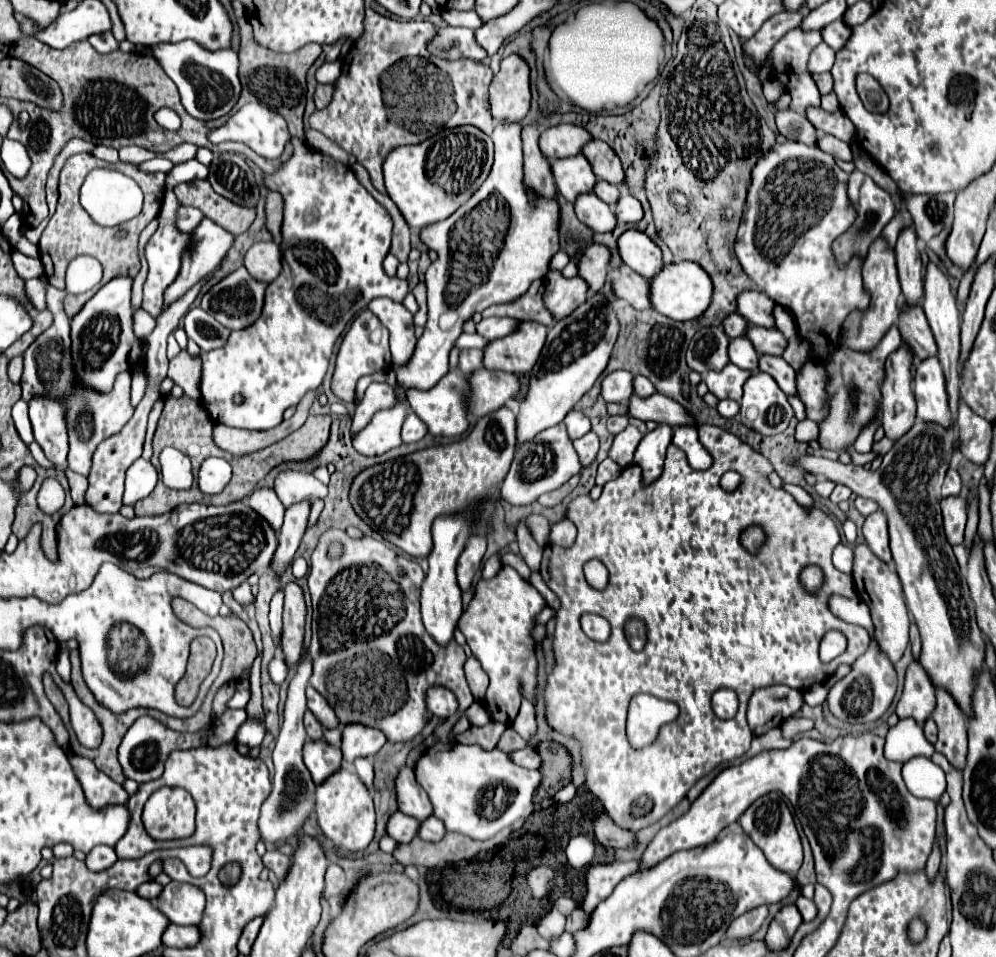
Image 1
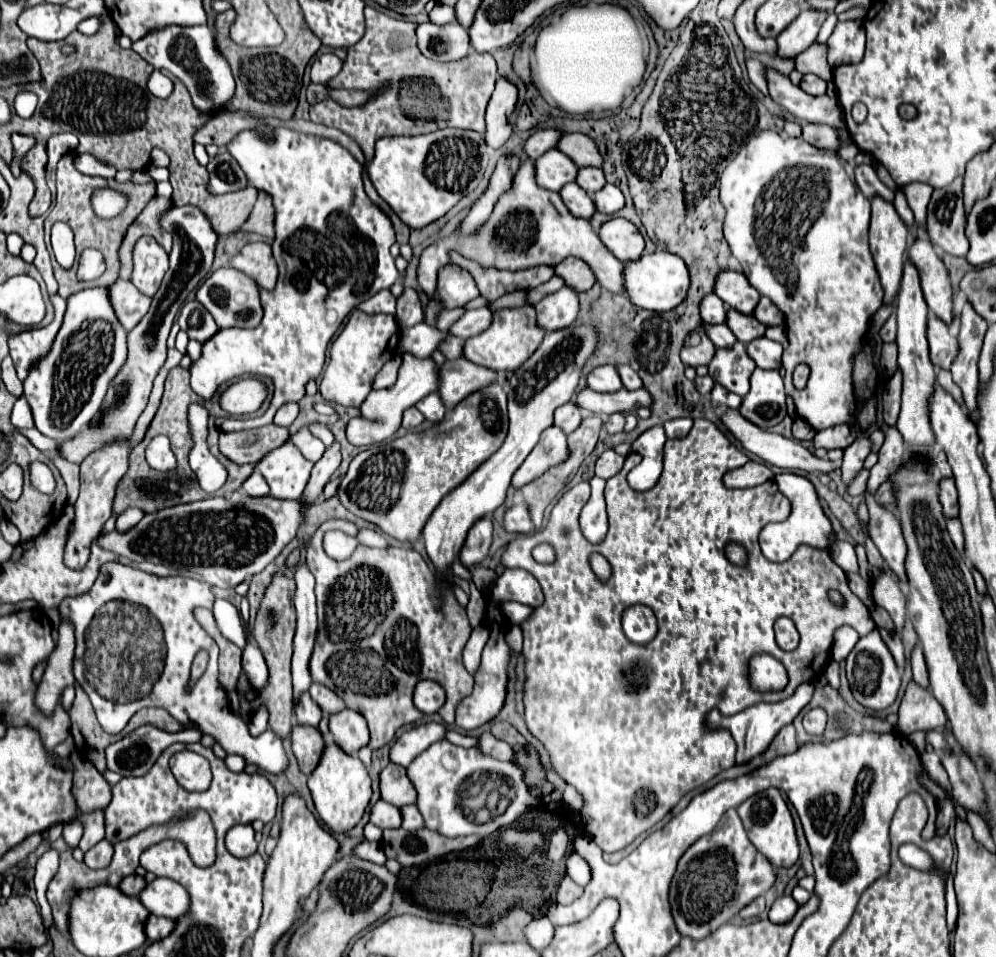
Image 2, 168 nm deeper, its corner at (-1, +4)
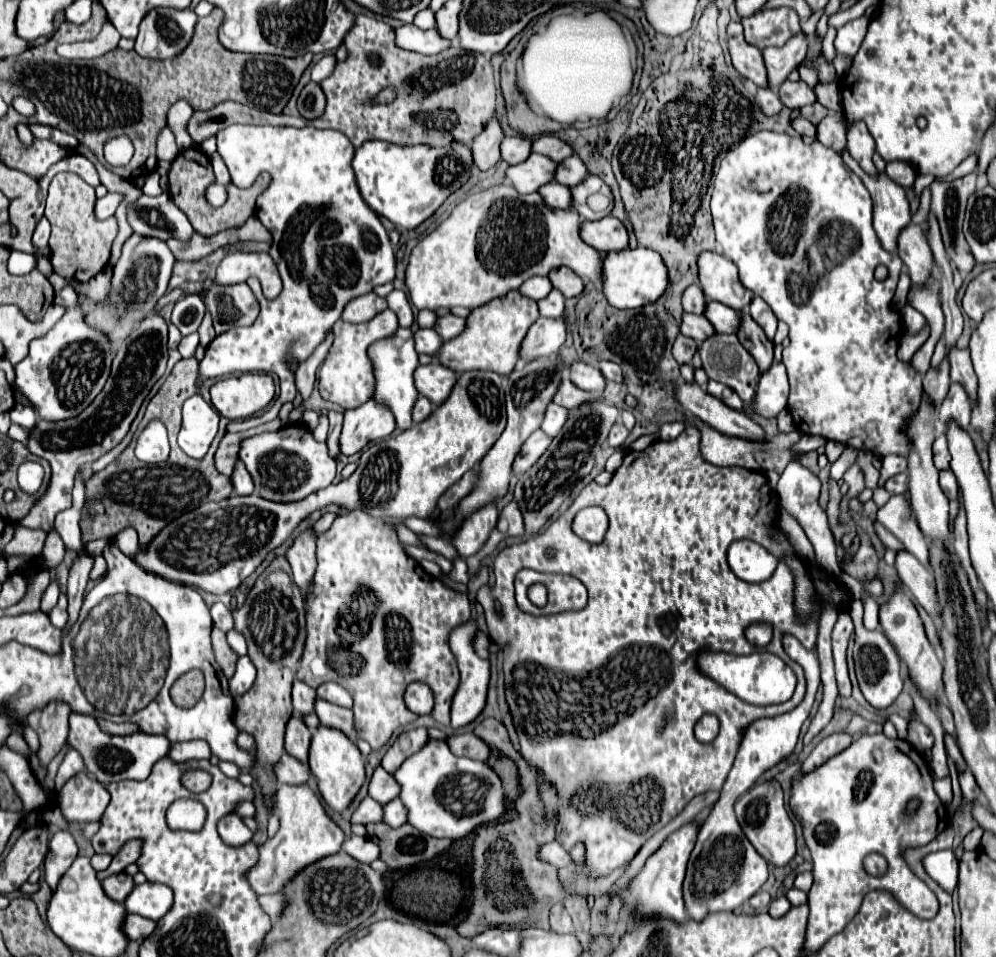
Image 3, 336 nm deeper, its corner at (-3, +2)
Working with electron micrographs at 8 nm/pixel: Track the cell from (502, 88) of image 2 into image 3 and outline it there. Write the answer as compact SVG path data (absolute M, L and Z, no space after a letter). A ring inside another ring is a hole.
M493 119L485 129L483 133L479 133L475 139L473 139L473 145L471 145L471 153L473 153L473 163L481 169L481 171L487 171L491 169L493 165L499 163L499 143L503 139L503 131L497 123L497 119Z

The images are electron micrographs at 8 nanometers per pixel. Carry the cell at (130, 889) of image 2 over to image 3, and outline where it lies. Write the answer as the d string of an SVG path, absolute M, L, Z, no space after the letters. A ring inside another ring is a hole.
M117 873L117 875L105 877L101 881L101 887L105 889L109 899L113 899L117 903L123 903L125 897L129 895L129 891L133 889L133 879L127 873Z

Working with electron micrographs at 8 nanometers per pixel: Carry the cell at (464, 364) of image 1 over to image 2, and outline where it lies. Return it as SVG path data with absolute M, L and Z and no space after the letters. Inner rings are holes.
M451 335L451 337L447 337L447 339L439 345L439 349L445 353L447 359L459 359L459 357L463 357L463 339Z

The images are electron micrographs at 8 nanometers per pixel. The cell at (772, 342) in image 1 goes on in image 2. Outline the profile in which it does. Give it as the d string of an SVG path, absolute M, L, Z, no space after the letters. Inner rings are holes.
M731 309L727 313L727 325L731 327L731 331L735 333L735 337L743 345L751 343L751 339L759 339L759 335L765 335L765 329L767 329L753 315L743 315L743 313L735 311L735 309Z

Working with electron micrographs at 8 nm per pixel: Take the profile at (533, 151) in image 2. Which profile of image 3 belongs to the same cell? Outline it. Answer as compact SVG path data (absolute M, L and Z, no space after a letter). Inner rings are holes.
M505 137L501 141L501 159L509 165L525 161L531 153L531 139L525 137Z

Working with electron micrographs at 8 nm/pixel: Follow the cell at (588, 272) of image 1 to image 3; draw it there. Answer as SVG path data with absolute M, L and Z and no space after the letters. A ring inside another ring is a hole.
M559 267L559 269L553 269L549 273L549 281L551 285L561 291L565 297L579 297L581 291L583 291L583 281L581 277L577 277L571 269L567 267Z

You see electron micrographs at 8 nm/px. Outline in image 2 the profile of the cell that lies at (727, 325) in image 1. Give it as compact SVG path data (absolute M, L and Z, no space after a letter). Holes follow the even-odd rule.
M711 293L707 295L703 301L701 301L701 317L705 323L709 325L721 325L721 323L727 323L727 307L725 303L721 303L721 299Z

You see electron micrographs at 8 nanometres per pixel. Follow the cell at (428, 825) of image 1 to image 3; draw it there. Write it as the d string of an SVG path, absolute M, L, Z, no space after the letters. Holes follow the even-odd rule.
M399 799L395 801L389 801L387 805L383 805L383 821L389 825L389 827L399 827L403 823L407 823L407 817L405 817L405 807Z

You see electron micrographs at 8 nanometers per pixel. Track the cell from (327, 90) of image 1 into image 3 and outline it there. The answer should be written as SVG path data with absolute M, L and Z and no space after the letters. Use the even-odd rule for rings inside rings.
M307 83L297 99L297 111L301 113L301 117L305 117L307 121L313 121L317 117L321 117L321 113L325 111L325 95L321 85L317 83Z

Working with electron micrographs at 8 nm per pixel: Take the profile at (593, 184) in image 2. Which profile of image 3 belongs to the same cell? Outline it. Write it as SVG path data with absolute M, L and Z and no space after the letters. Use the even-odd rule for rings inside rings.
M573 155L573 157L567 157L567 161L557 163L555 181L561 183L561 185L571 187L571 185L577 185L585 175L587 175L587 171L585 171L583 161L577 155Z

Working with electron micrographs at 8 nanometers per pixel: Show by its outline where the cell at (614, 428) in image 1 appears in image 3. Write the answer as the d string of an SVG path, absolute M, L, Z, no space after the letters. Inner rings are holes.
M617 421L617 423L613 425L611 433L609 433L609 445L611 445L611 447L621 447L621 445L625 443L627 435L629 435L629 431L625 429L625 425L623 425L621 421Z

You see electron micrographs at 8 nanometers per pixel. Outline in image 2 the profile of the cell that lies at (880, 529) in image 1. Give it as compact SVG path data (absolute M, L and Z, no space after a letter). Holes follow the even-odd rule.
M873 497L867 499L869 505L869 527L867 527L867 535L873 539L873 543L877 545L879 553L883 555L887 567L891 567L891 571L901 579L901 583L905 585L905 541L903 541L903 533L901 533L901 525L895 523L895 515L877 505L877 501Z

